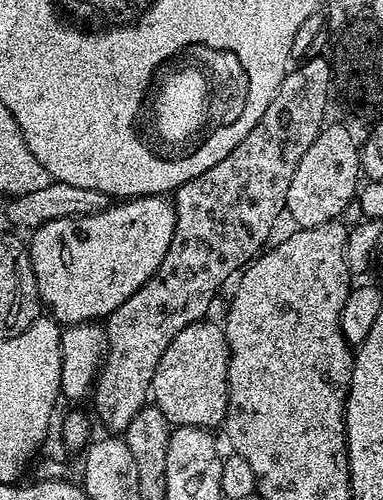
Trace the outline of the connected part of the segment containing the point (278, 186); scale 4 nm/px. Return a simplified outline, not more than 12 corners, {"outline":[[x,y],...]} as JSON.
{"outline":[[325,65],[172,192],[157,272],[103,323],[91,400],[125,432],[175,333],[252,263],[325,126]]}

